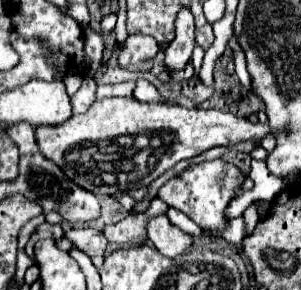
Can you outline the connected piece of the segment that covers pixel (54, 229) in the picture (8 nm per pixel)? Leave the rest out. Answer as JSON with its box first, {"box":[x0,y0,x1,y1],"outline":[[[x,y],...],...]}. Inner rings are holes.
{"box":[25,222,63,260],"outline":[[[43,222],[37,230],[35,230],[35,234],[31,236],[31,240],[27,242],[27,248],[25,248],[25,252],[27,252],[27,256],[31,258],[31,260],[35,260],[35,254],[33,254],[33,248],[35,248],[35,244],[39,242],[39,240],[43,240],[43,238],[61,238],[63,236],[63,226],[61,224],[49,224],[49,222]]]}

